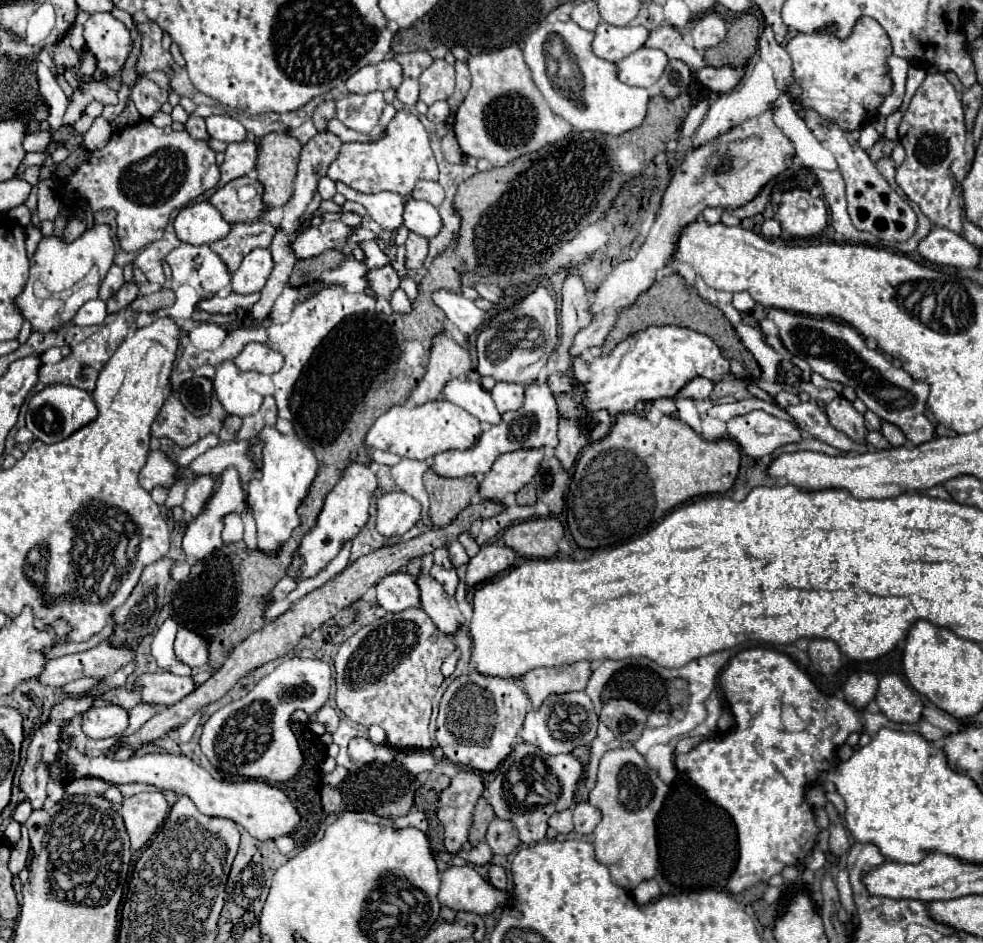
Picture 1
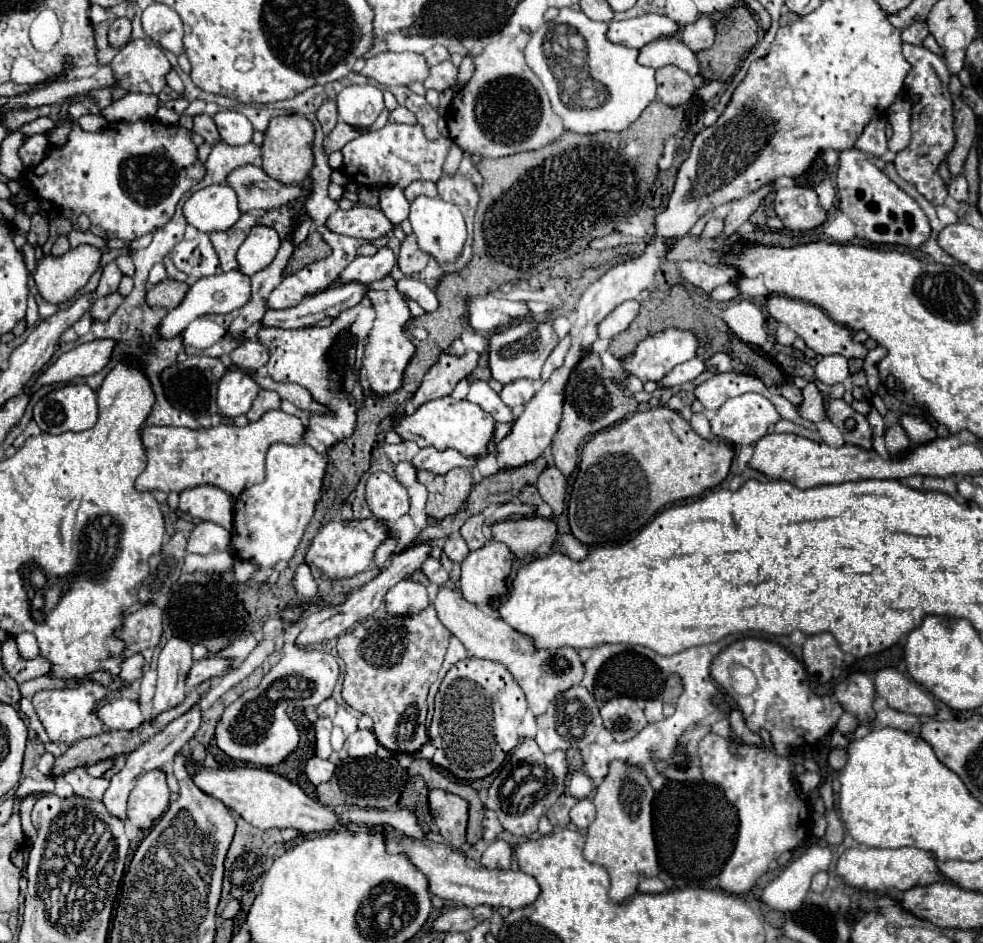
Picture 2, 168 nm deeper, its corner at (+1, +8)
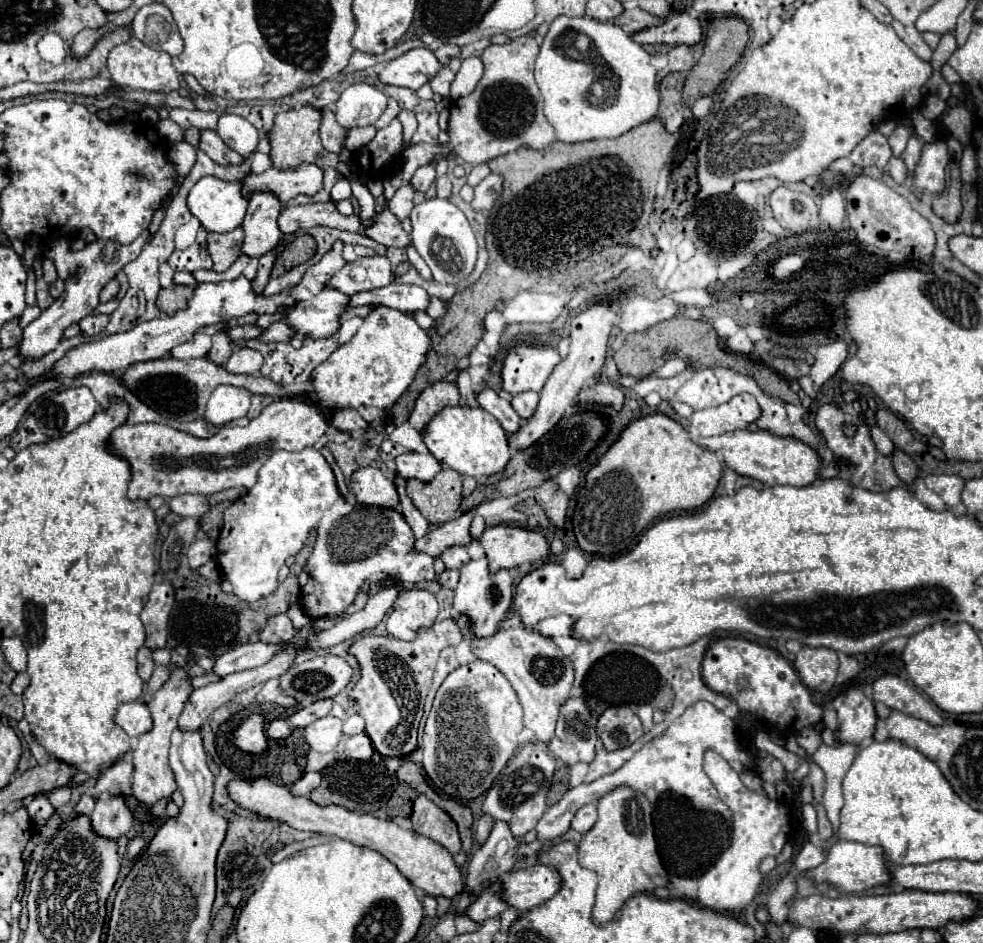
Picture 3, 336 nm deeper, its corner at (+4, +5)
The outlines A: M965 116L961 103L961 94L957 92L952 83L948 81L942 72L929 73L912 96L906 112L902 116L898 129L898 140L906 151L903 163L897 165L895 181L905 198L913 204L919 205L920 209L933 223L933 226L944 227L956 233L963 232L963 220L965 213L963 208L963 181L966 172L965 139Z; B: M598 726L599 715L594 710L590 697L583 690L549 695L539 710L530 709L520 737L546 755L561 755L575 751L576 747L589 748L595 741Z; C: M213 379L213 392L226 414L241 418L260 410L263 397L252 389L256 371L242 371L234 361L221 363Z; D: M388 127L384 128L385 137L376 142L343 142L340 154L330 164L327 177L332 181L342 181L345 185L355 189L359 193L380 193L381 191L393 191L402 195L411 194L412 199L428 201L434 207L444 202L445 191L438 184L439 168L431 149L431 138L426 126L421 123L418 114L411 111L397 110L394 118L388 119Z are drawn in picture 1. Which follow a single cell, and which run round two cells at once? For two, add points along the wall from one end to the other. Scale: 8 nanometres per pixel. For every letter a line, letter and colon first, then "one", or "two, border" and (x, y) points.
A: one
B: one
C: one
D: two, border (436, 181), (421, 179), (414, 185), (411, 193)

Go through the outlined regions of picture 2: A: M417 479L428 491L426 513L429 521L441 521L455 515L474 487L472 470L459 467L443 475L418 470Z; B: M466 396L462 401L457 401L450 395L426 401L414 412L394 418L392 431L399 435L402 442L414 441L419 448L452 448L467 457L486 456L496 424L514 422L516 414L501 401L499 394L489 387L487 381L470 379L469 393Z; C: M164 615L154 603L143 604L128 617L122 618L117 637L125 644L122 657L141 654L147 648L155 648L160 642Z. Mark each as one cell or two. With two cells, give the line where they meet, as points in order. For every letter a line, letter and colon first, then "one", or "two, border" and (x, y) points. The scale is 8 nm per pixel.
A: one
B: two, border (465, 400), (478, 404), (492, 416), (496, 423)
C: one

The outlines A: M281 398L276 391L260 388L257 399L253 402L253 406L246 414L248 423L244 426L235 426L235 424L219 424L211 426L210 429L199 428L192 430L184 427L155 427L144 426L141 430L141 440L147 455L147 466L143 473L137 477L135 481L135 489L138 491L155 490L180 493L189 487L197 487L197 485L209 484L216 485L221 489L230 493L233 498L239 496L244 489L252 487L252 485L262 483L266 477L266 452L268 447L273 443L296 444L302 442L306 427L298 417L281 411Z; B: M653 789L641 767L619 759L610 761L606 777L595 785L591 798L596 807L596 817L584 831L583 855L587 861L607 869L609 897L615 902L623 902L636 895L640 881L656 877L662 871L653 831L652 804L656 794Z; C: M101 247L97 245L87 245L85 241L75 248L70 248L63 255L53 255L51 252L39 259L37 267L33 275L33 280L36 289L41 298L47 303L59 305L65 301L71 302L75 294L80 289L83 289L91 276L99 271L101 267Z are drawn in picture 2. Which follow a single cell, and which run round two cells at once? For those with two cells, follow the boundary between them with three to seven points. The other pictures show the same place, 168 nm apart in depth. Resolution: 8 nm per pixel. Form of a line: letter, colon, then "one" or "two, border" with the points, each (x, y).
A: two, border (279, 410), (267, 410), (257, 420), (248, 422)
B: one
C: one

